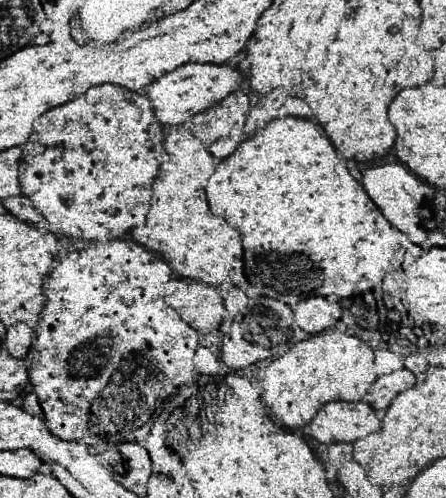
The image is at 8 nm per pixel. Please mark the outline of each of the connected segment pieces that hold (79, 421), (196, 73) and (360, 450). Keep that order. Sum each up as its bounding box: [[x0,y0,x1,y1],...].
[[29,237,199,447],[147,63,245,125],[353,435,377,467]]

